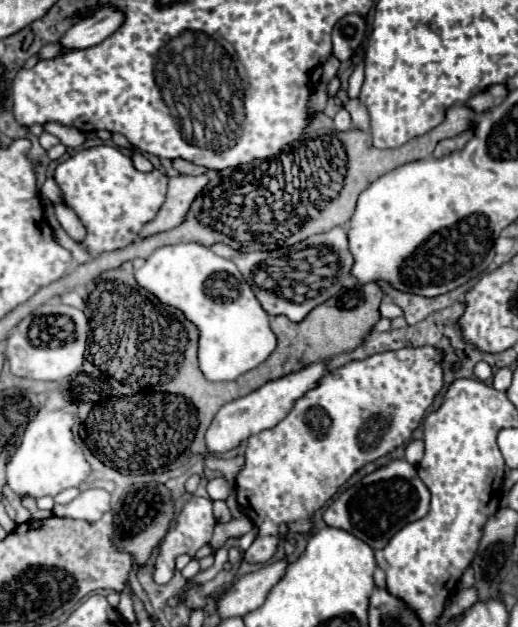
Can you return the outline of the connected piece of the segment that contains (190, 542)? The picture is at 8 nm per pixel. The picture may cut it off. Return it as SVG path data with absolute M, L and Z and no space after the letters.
M191 497L185 507L175 515L175 525L167 531L167 535L163 537L157 555L155 555L155 567L153 567L153 581L163 585L169 583L175 575L175 561L179 555L195 555L203 545L207 545L211 541L213 535L213 527L215 527L217 519L213 517L213 501L207 497Z

